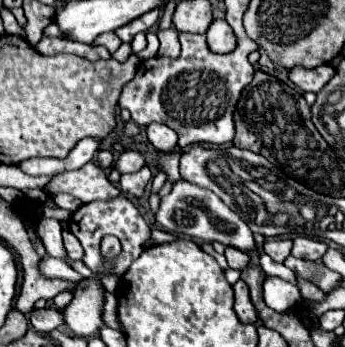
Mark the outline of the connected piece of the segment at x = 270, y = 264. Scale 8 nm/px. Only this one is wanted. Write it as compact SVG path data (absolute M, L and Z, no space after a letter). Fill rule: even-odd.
M259 254L259 266L261 266L263 272L269 274L269 276L281 276L283 280L287 280L287 282L291 282L291 284L295 284L295 286L299 284L297 274L295 274L293 270L289 270L287 266L271 260L267 254Z

